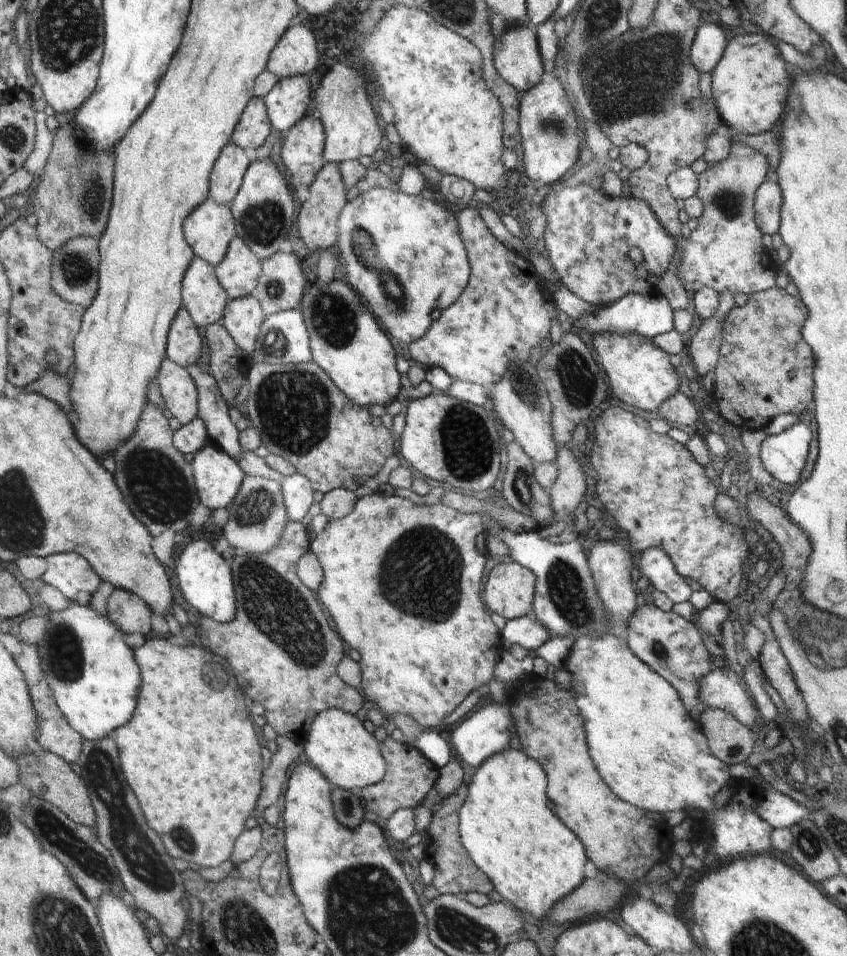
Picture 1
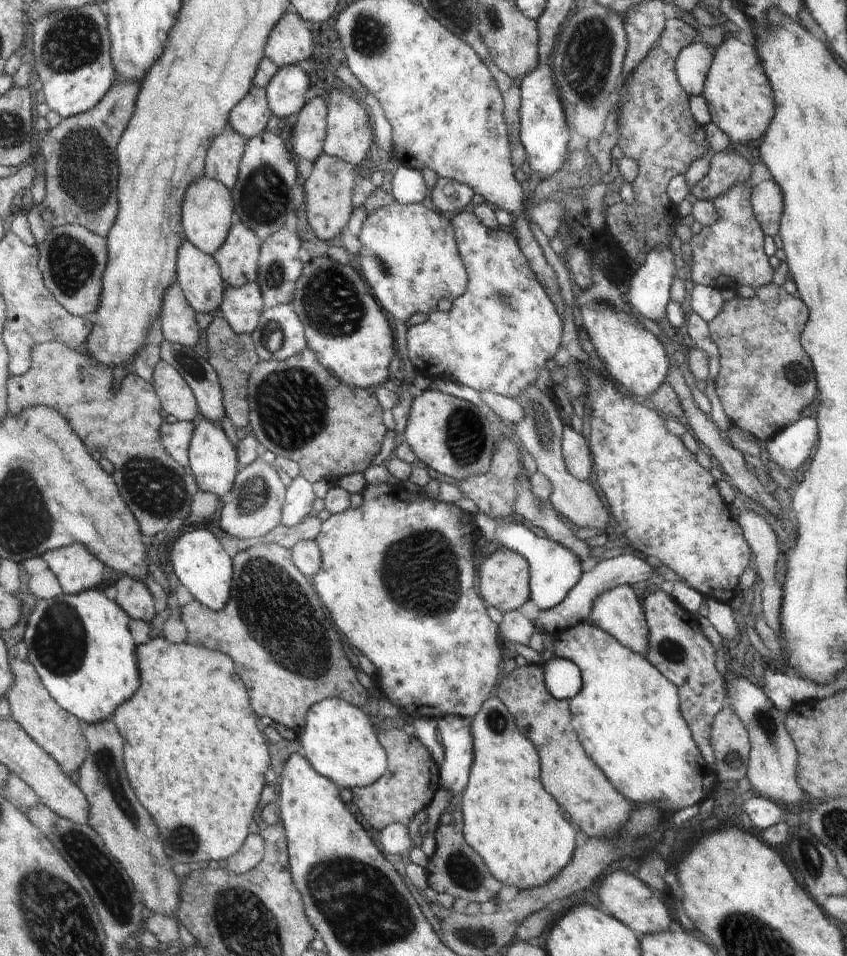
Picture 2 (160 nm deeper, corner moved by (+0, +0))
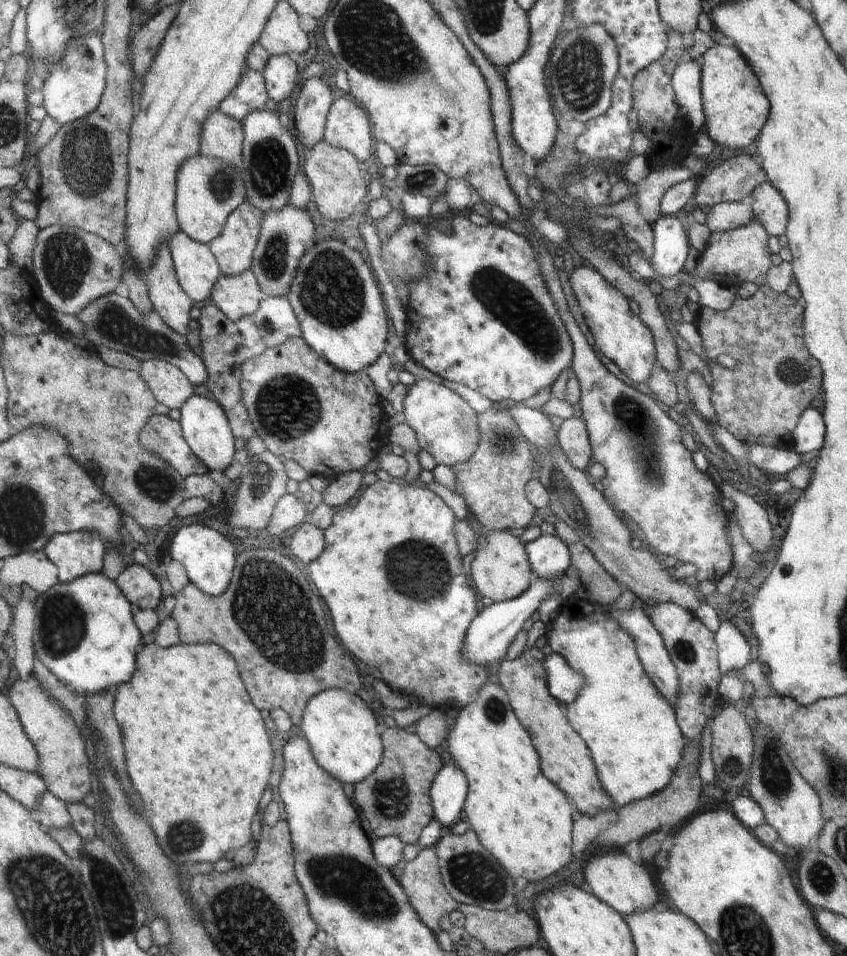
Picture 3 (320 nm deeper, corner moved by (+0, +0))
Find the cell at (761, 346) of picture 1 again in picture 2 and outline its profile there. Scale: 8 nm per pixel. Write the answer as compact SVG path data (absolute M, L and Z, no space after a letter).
M773 282L755 291L753 298L734 296L725 301L722 310L709 322L709 333L719 350L719 371L715 382L716 394L724 414L734 427L768 441L801 418L802 408L812 404L818 388L812 362L800 344L800 334L808 320L806 304L800 298L790 296L784 287Z

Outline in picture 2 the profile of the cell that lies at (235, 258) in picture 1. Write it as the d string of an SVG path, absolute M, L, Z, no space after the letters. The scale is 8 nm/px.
M234 220L221 248L217 250L216 254L212 255L220 267L221 277L226 287L241 287L249 282L256 281L260 247L260 237L242 222Z

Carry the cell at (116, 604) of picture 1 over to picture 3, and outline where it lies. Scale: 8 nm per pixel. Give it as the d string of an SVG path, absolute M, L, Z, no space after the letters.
M139 563L128 565L116 581L132 605L154 609L160 604L160 584L144 567Z

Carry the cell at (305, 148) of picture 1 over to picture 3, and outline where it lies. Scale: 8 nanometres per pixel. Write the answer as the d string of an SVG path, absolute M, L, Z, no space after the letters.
M322 75L304 82L295 102L294 120L298 138L307 149L323 139L327 114L334 99Z

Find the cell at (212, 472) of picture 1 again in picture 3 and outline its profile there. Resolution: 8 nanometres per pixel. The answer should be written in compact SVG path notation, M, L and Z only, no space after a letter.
M194 393L179 409L181 412L179 422L193 453L207 466L209 473L226 471L234 458L236 448L235 438L222 405L212 397Z

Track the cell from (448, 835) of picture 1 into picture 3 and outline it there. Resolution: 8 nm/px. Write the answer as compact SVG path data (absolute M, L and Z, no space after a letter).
M472 828L462 835L454 834L451 830L444 830L441 839L434 847L446 890L459 903L463 902L465 905L474 905L489 911L505 911L508 906L517 903L513 878L482 846Z

